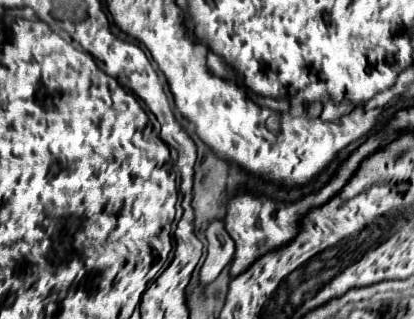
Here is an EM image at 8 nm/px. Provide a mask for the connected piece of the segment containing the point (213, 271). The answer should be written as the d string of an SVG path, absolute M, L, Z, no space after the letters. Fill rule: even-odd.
M213 219L207 225L205 239L207 239L207 257L201 267L201 281L211 283L221 273L221 269L231 261L235 253L235 243L223 229L223 221L219 219Z

